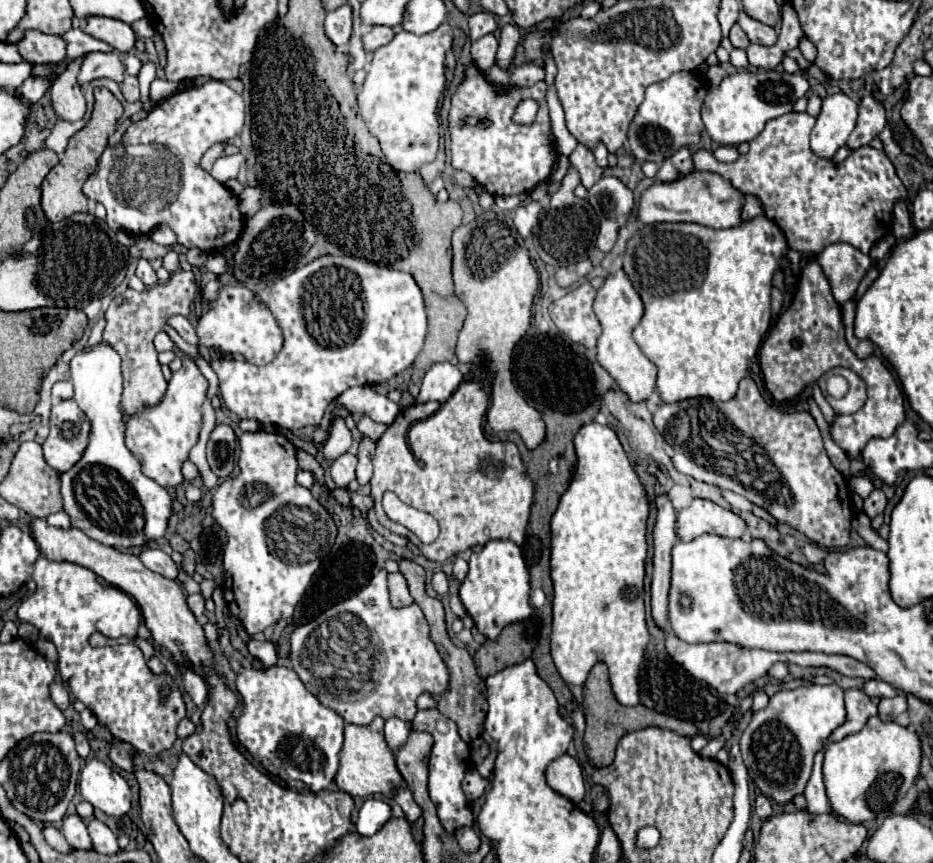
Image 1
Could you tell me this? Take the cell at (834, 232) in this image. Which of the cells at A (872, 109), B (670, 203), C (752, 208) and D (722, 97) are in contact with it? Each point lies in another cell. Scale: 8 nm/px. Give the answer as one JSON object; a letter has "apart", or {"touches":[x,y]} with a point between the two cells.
{"A":{"touches":[859,147]},"B":{"touches":[723,178]},"C":{"touches":[759,200]},"D":{"touches":[766,122]}}

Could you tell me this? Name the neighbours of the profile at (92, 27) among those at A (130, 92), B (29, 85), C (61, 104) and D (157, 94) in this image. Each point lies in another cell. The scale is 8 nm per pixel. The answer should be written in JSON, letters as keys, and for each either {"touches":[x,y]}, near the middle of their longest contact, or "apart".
{"A":"apart","B":"apart","C":"apart","D":"apart"}

